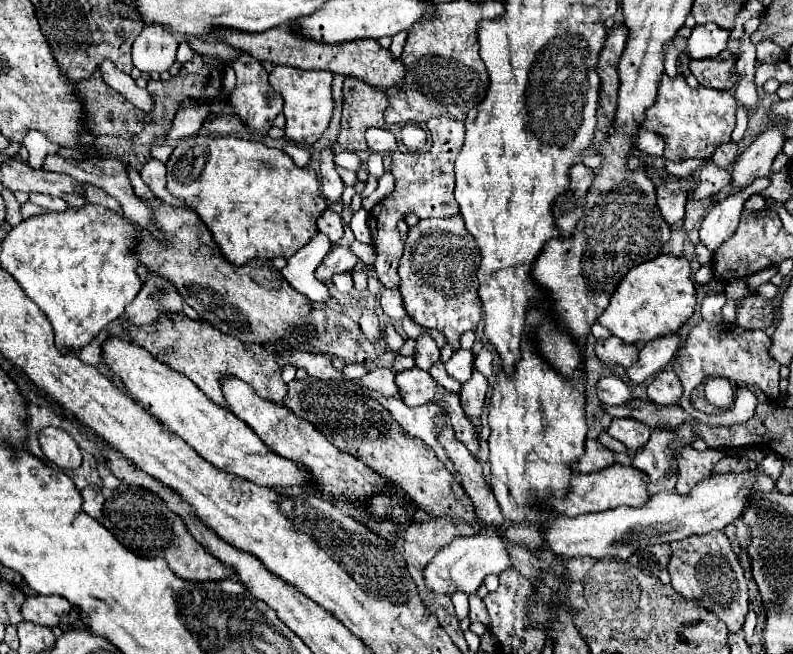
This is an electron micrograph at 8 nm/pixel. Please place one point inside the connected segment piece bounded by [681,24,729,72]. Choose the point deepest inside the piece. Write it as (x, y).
(706, 41)

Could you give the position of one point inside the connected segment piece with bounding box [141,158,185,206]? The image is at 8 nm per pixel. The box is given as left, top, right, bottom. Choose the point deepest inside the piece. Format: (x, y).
(153, 173)

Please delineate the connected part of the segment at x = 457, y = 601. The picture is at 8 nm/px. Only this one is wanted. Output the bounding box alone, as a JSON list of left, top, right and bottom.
[453,592,469,618]

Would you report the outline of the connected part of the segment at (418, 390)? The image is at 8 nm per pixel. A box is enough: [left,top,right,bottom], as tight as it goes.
[395,366,479,454]

